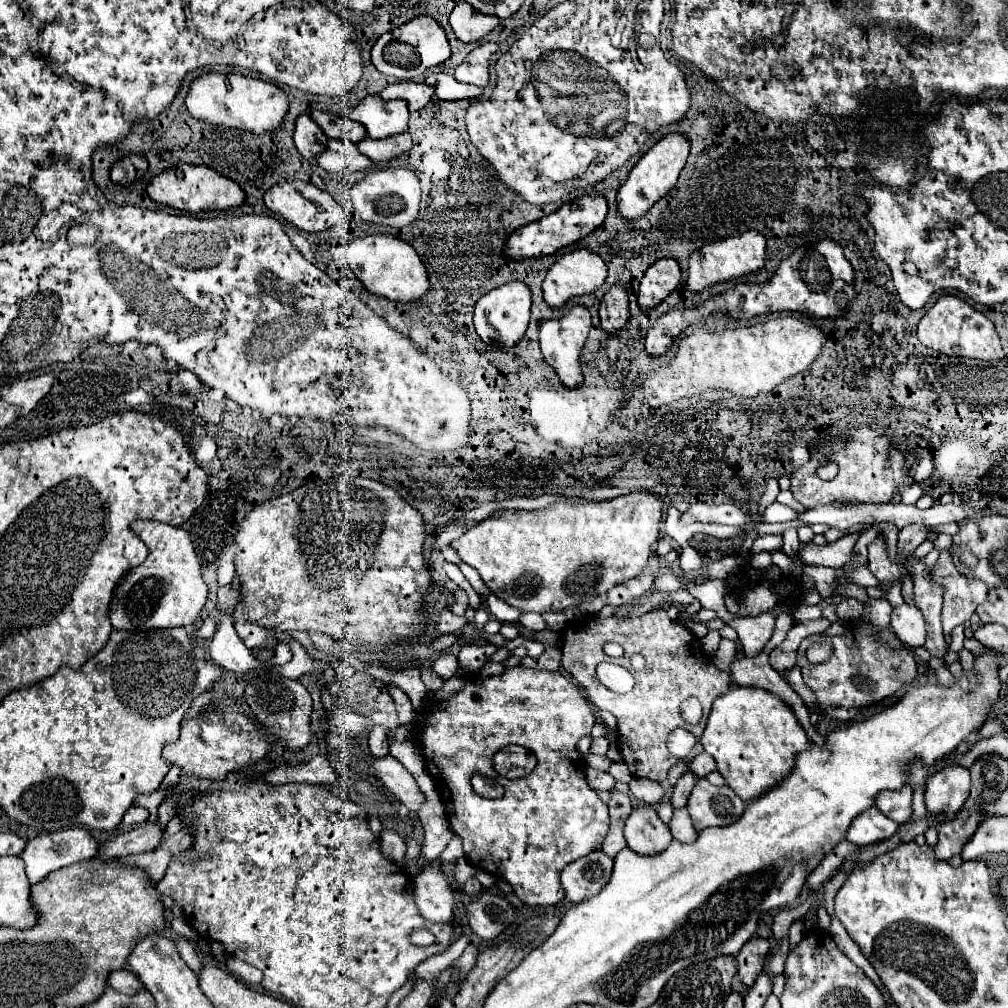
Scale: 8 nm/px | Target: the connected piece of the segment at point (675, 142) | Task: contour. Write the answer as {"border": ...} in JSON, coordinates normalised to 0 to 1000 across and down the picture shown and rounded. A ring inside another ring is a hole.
{"border":[[[663,133],[663,135],[659,135],[653,143],[649,143],[649,145],[633,159],[633,163],[627,167],[621,183],[613,188],[613,194],[611,194],[613,210],[615,210],[615,214],[617,214],[621,220],[629,220],[629,218],[641,214],[641,210],[643,210],[657,194],[661,194],[661,192],[671,185],[673,173],[675,173],[675,169],[679,167],[681,157],[683,157],[683,149],[685,149],[685,143],[683,143],[681,135],[677,135],[677,133]]]}

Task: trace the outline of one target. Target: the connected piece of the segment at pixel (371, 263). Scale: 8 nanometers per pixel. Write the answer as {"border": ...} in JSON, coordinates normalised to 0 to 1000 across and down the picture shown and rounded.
{"border":[[[373,232],[347,240],[343,244],[343,260],[363,288],[373,294],[393,300],[413,300],[427,288],[423,266],[411,246],[389,232]]]}

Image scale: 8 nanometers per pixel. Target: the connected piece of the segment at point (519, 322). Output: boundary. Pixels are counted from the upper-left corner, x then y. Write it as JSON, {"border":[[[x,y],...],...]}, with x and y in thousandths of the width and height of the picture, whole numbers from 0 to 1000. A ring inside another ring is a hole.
{"border":[[[508,280],[508,282],[500,282],[488,290],[484,290],[482,294],[478,294],[472,304],[470,304],[470,325],[474,329],[474,333],[480,339],[490,339],[490,341],[498,341],[498,343],[512,343],[524,325],[524,317],[526,317],[526,290],[522,282],[516,280]],[[486,323],[492,329],[486,329]]]}

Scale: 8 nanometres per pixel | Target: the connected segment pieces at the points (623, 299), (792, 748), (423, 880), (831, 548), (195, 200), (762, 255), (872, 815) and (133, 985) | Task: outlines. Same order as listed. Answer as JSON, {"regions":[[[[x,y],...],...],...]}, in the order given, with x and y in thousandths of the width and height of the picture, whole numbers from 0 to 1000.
{"regions":[[[[619,286],[603,288],[595,300],[597,327],[603,329],[605,333],[613,333],[613,329],[621,325],[623,317],[625,317],[625,306],[623,306],[623,294]]],[[[724,683],[716,688],[702,710],[700,724],[694,730],[698,744],[708,750],[710,764],[720,778],[738,794],[754,792],[772,780],[790,760],[790,750],[802,742],[802,730],[796,726],[786,704],[772,690],[754,683]]],[[[429,855],[417,863],[413,875],[413,897],[417,907],[429,915],[446,915],[450,911],[450,883],[437,861],[437,855]]],[[[843,530],[843,532],[837,532],[831,538],[825,538],[819,542],[810,542],[806,538],[796,540],[792,552],[798,560],[835,563],[845,554],[845,544],[847,544],[849,536],[851,536],[851,530]]],[[[179,163],[169,169],[163,169],[159,175],[155,175],[147,185],[147,194],[163,204],[183,208],[183,210],[200,210],[200,208],[228,208],[236,206],[242,200],[242,188],[216,173],[210,167],[204,165],[190,165],[190,163]]],[[[738,230],[734,234],[722,236],[722,238],[710,238],[702,244],[698,244],[694,250],[688,250],[685,254],[685,266],[683,266],[683,288],[685,290],[696,290],[698,286],[704,286],[712,280],[724,280],[728,276],[748,272],[756,268],[760,262],[760,238],[750,230]]],[[[867,800],[849,810],[842,821],[839,831],[849,839],[875,835],[877,831],[883,831],[891,823],[891,819],[883,812],[877,812],[875,806],[869,804]]],[[[113,962],[107,970],[107,978],[117,982],[117,984],[123,984],[123,986],[135,986],[135,984],[141,984],[143,982],[143,976],[139,974],[139,970],[135,966],[131,966],[129,962]]]]}

